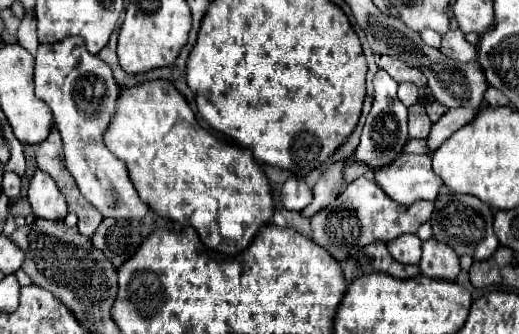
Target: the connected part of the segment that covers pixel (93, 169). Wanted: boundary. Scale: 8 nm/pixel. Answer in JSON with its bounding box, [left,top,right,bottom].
[35,37,151,219]

